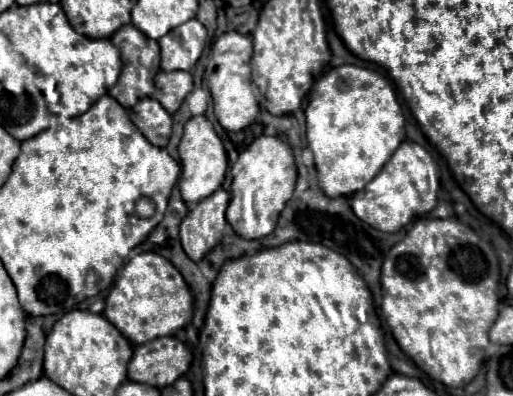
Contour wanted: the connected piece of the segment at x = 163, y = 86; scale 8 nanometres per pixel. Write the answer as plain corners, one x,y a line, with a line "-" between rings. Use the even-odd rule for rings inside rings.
159,71
155,75
155,93
153,99
157,99
167,113
175,113
183,99
193,89
193,77
187,71

